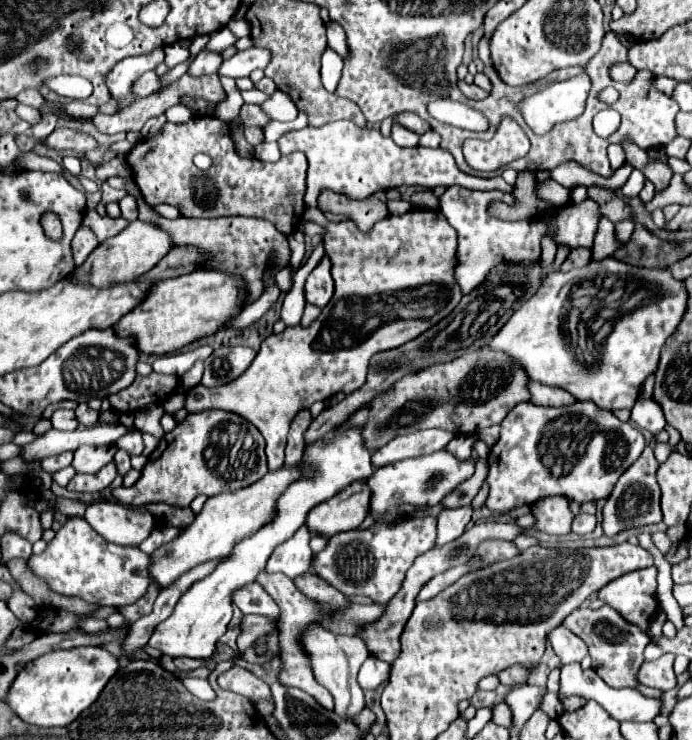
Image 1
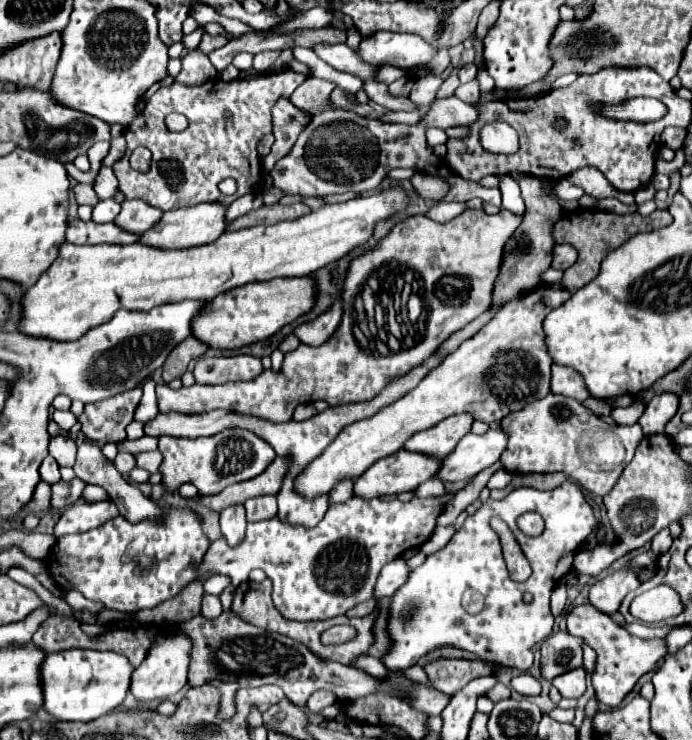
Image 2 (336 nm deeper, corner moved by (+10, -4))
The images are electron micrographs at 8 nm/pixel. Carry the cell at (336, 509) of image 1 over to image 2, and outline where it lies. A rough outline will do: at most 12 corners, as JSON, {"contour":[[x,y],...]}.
{"contour":[[399,450],[357,478],[355,496],[413,492],[441,460]]}

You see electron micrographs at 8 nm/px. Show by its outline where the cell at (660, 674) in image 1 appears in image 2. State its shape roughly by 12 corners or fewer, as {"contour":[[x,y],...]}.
{"contour":[[591,604],[567,632],[595,650],[597,702],[617,708],[667,654],[663,638],[631,636]]}

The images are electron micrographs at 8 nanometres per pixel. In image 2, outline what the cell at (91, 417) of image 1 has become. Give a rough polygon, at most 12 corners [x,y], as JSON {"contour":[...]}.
{"contour":[[83,442],[77,478],[107,490],[121,516],[159,518],[161,508],[131,486],[101,448]]}

